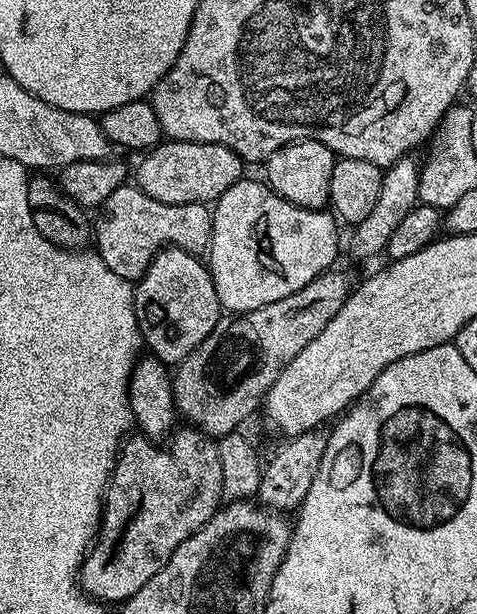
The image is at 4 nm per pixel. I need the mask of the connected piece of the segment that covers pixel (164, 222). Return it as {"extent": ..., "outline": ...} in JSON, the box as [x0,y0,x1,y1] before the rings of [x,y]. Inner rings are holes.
{"extent":[92,185,212,281],"outline":[[[123,185],[108,197],[97,212],[92,227],[92,239],[98,255],[119,277],[131,281],[142,278],[148,265],[165,247],[179,247],[185,251],[202,253],[209,248],[212,233],[212,211],[205,203],[168,205],[152,201],[137,186]],[[98,215],[98,219],[97,219]]]}

